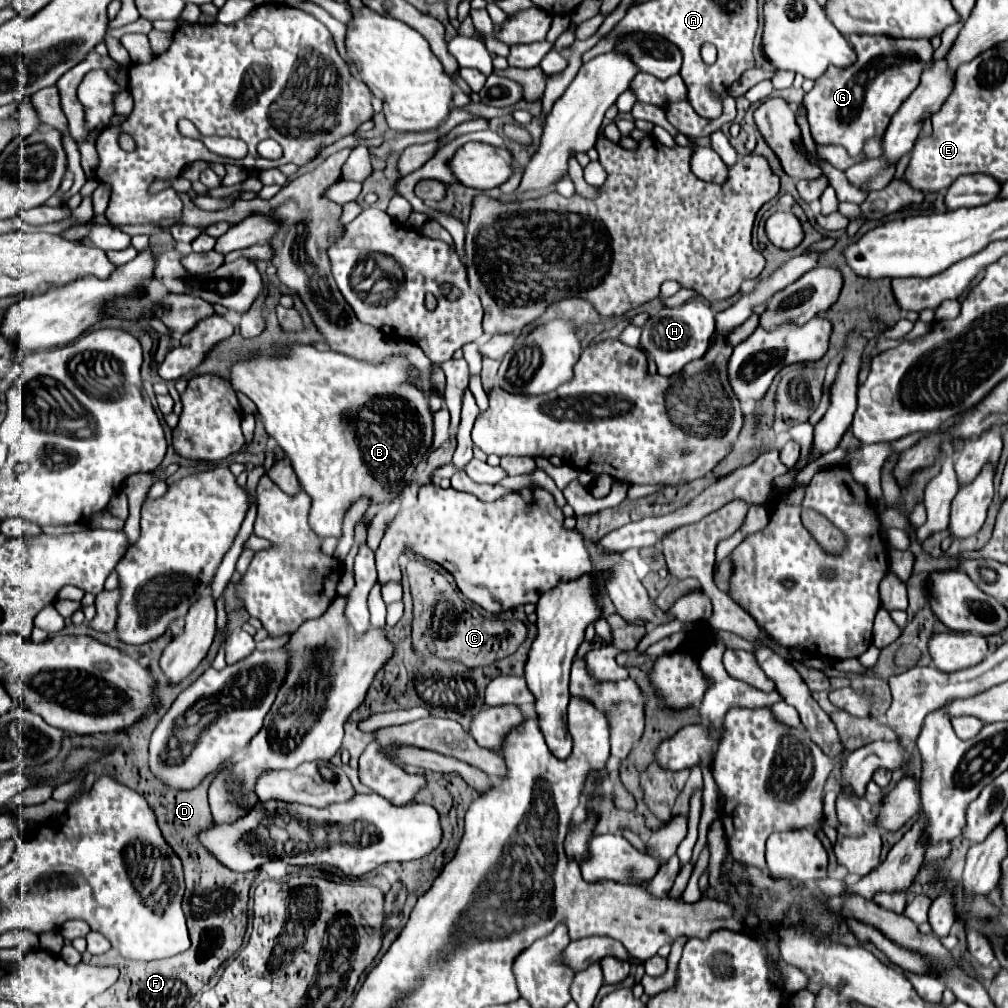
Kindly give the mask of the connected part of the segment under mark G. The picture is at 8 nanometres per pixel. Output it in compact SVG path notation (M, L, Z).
M852 33L850 43L858 55L856 63L850 69L828 69L826 77L820 77L814 89L804 95L804 107L808 113L812 139L818 145L842 145L850 157L858 157L862 155L866 139L882 137L892 115L918 87L920 73L932 63L932 45L930 41L890 39L886 35L866 35L866 33Z

